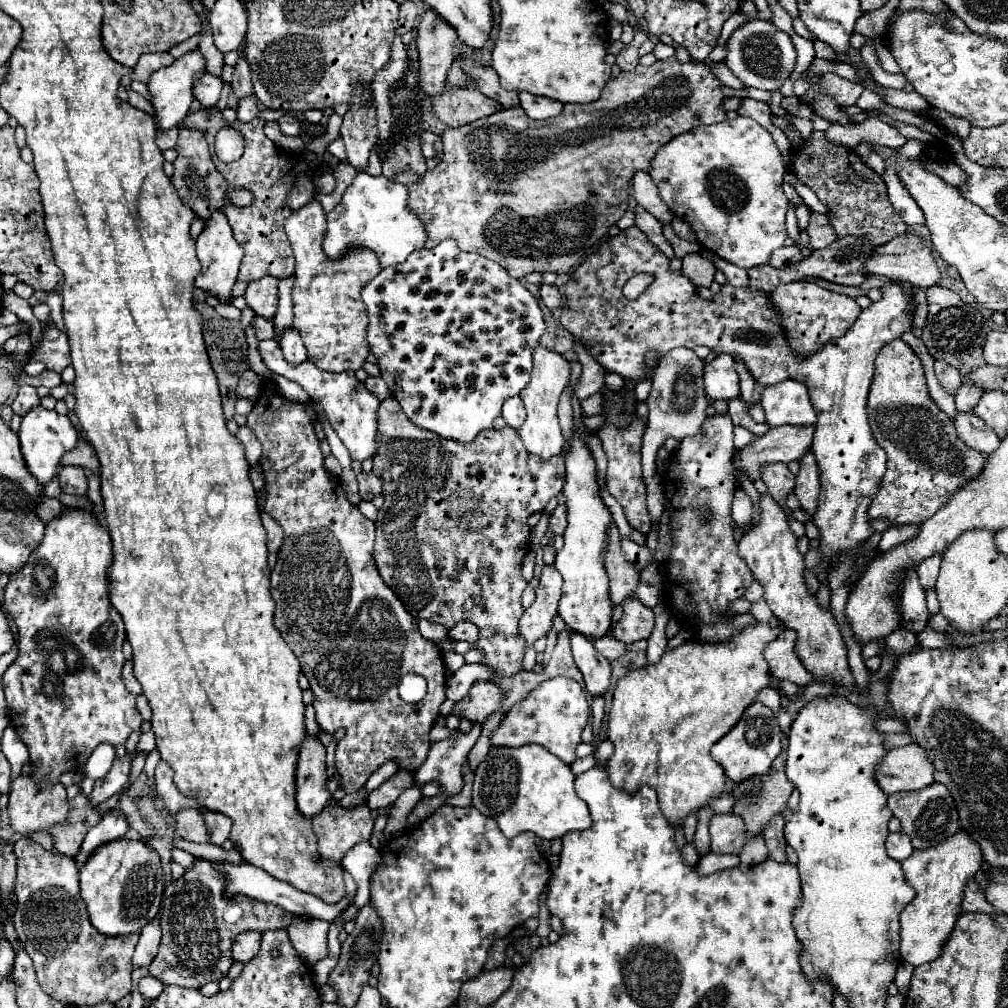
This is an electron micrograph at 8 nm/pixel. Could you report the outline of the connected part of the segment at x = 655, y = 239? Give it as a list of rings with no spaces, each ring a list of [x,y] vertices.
[[[636,207],[634,209],[634,213],[636,213],[636,225],[648,235],[648,239],[656,245],[656,247],[660,247],[660,251],[666,255],[666,257],[674,257],[674,251],[672,251],[672,245],[666,241],[666,237],[664,237],[664,233],[662,233],[662,223],[654,217],[654,215],[650,215],[644,207]]]

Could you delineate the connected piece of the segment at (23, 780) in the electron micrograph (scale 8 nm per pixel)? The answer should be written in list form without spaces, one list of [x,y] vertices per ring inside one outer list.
[[[20,775],[10,789],[10,803],[8,803],[8,815],[10,815],[10,825],[14,831],[22,835],[30,835],[34,831],[48,831],[54,827],[54,823],[64,823],[66,821],[66,787],[62,783],[50,783],[48,779],[34,781],[28,775]]]

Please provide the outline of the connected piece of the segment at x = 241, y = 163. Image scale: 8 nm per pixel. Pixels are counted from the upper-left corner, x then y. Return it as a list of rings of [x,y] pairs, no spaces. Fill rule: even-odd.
[[[216,107],[200,109],[196,113],[190,113],[180,123],[184,127],[188,127],[188,129],[200,131],[206,137],[206,141],[210,145],[210,151],[212,151],[212,161],[214,161],[216,169],[222,173],[222,177],[226,177],[230,183],[234,183],[238,187],[246,187],[246,189],[254,191],[254,197],[256,197],[254,207],[246,207],[246,209],[226,207],[226,211],[224,211],[226,217],[228,217],[228,223],[232,227],[234,239],[244,249],[238,279],[246,281],[246,283],[252,283],[252,281],[262,279],[266,275],[274,275],[278,279],[294,275],[294,255],[292,255],[290,241],[288,241],[288,237],[284,233],[284,221],[292,213],[292,209],[290,209],[286,199],[288,199],[290,189],[294,187],[296,177],[308,169],[304,153],[292,153],[290,155],[288,151],[282,151],[280,147],[276,147],[264,135],[264,123],[266,121],[262,117],[254,118],[248,123],[242,123],[242,121],[228,123]],[[228,125],[234,125],[236,129],[240,129],[244,133],[244,155],[238,161],[232,161],[232,163],[220,161],[216,157],[216,153],[214,153],[214,137],[222,127],[228,127]]]

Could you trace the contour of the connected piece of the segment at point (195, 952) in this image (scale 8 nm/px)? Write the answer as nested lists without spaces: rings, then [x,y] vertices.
[[[196,859],[196,865],[174,885],[174,895],[164,901],[160,911],[160,927],[164,933],[160,951],[148,967],[150,975],[164,985],[200,989],[210,981],[220,981],[234,963],[230,953],[234,935],[250,929],[288,929],[288,923],[294,919],[278,905],[260,903],[240,895],[234,899],[226,897],[222,877],[210,867],[210,861],[204,859]]]

